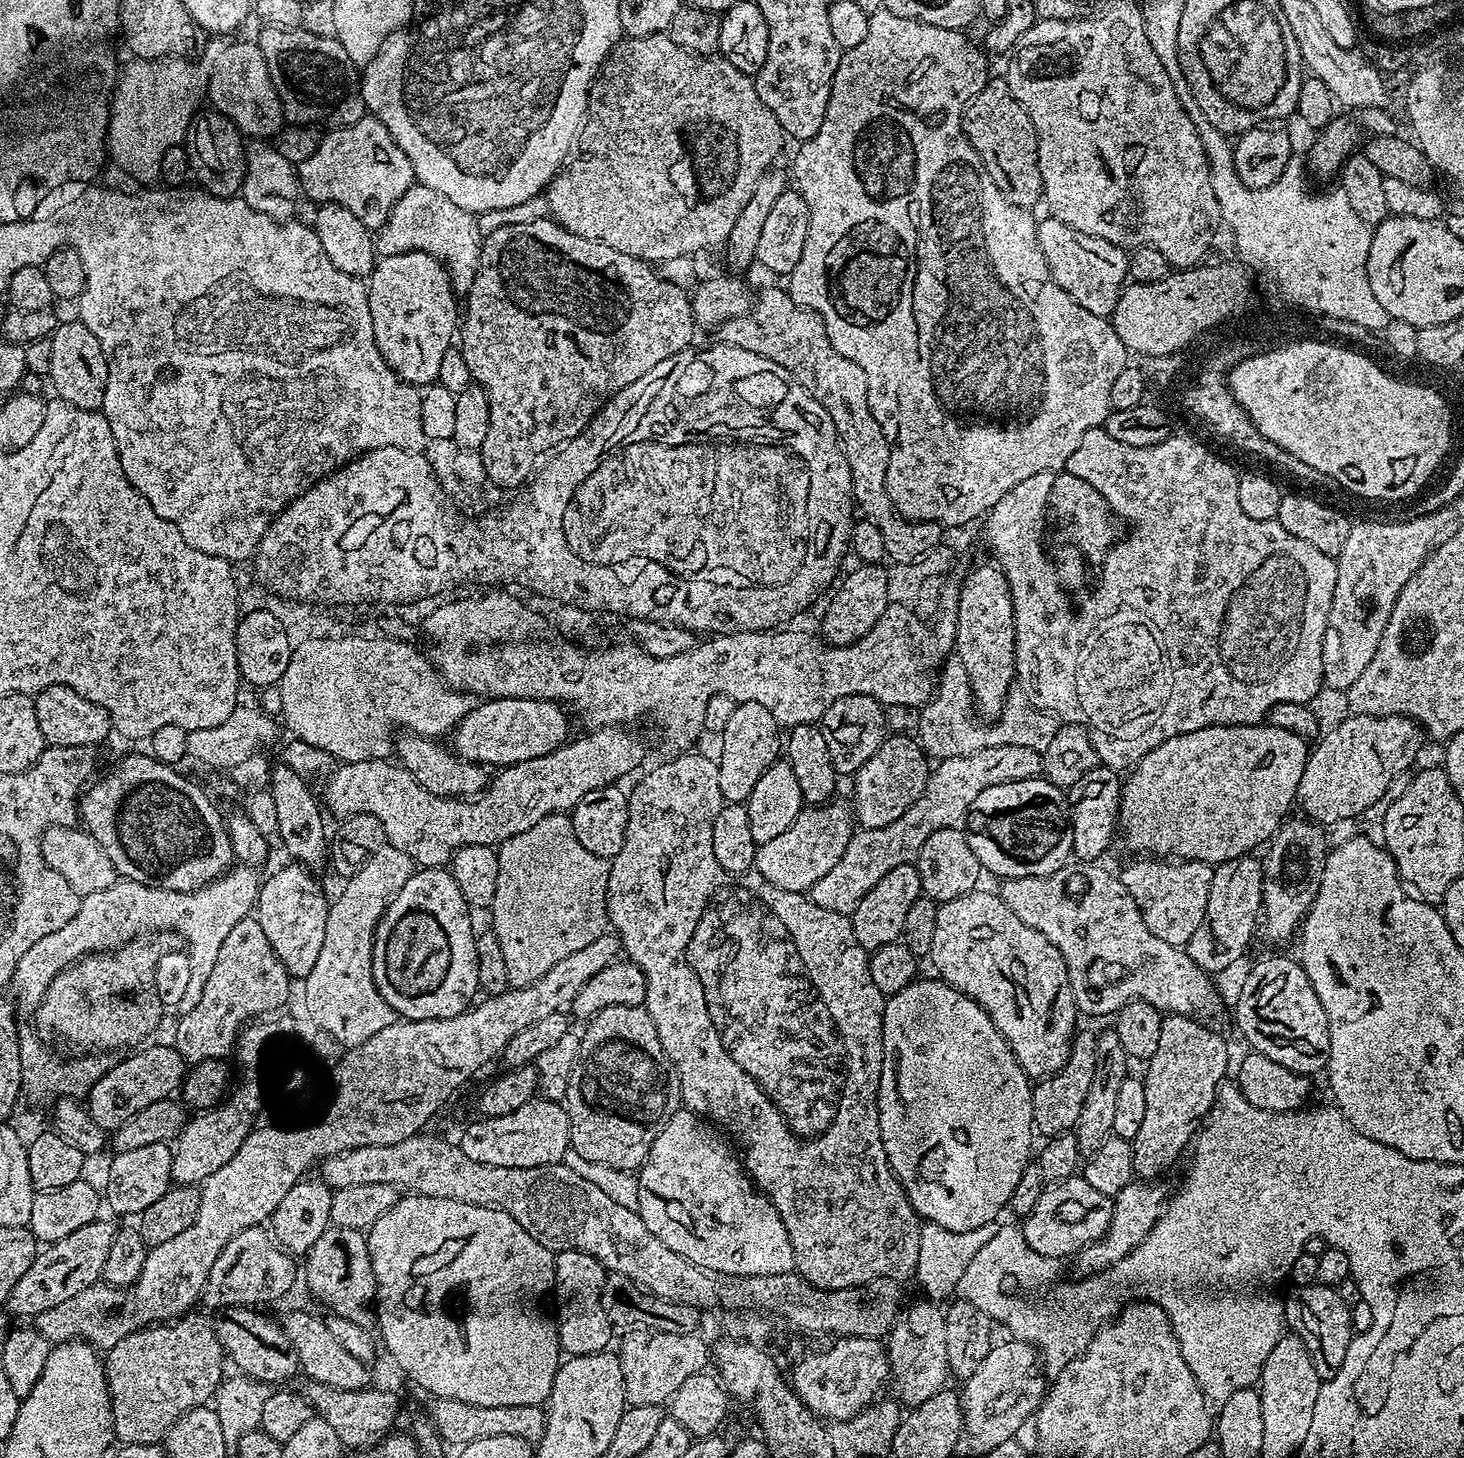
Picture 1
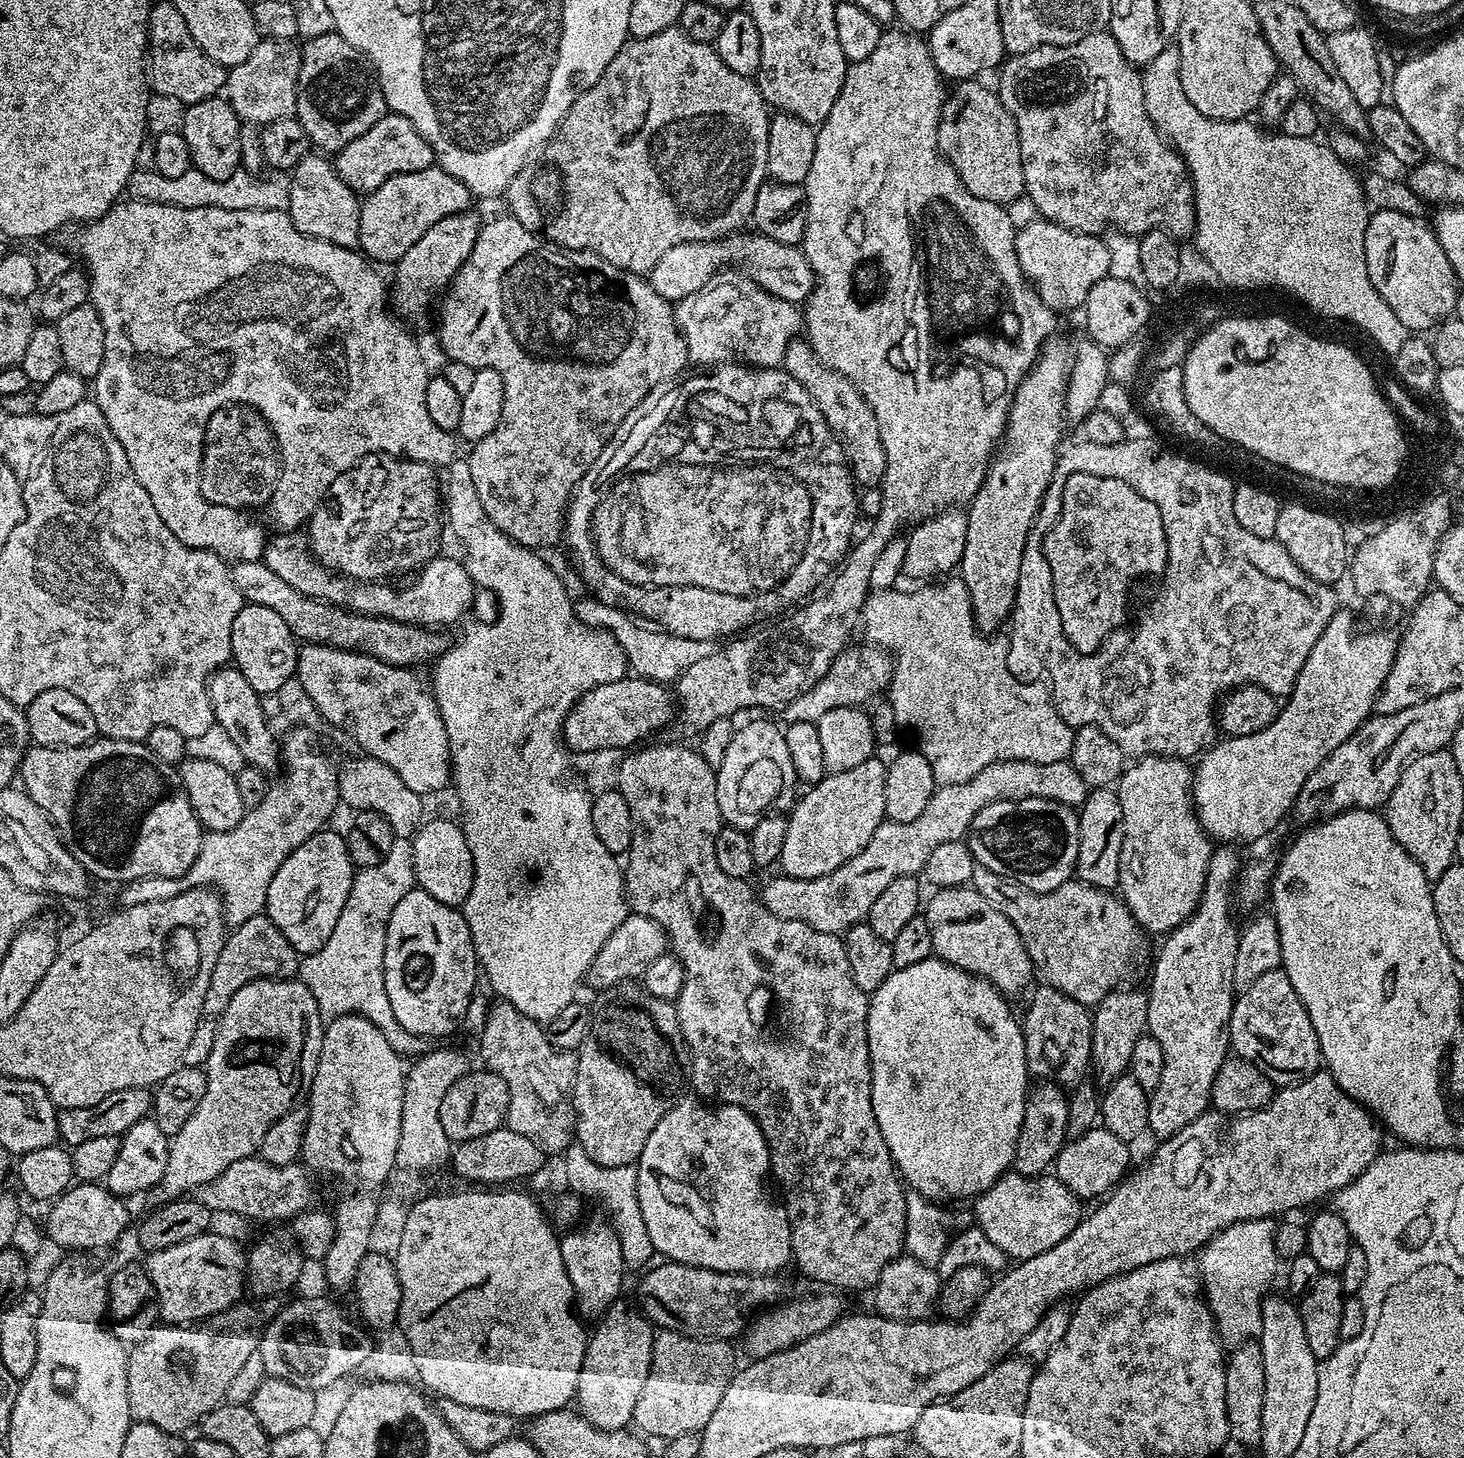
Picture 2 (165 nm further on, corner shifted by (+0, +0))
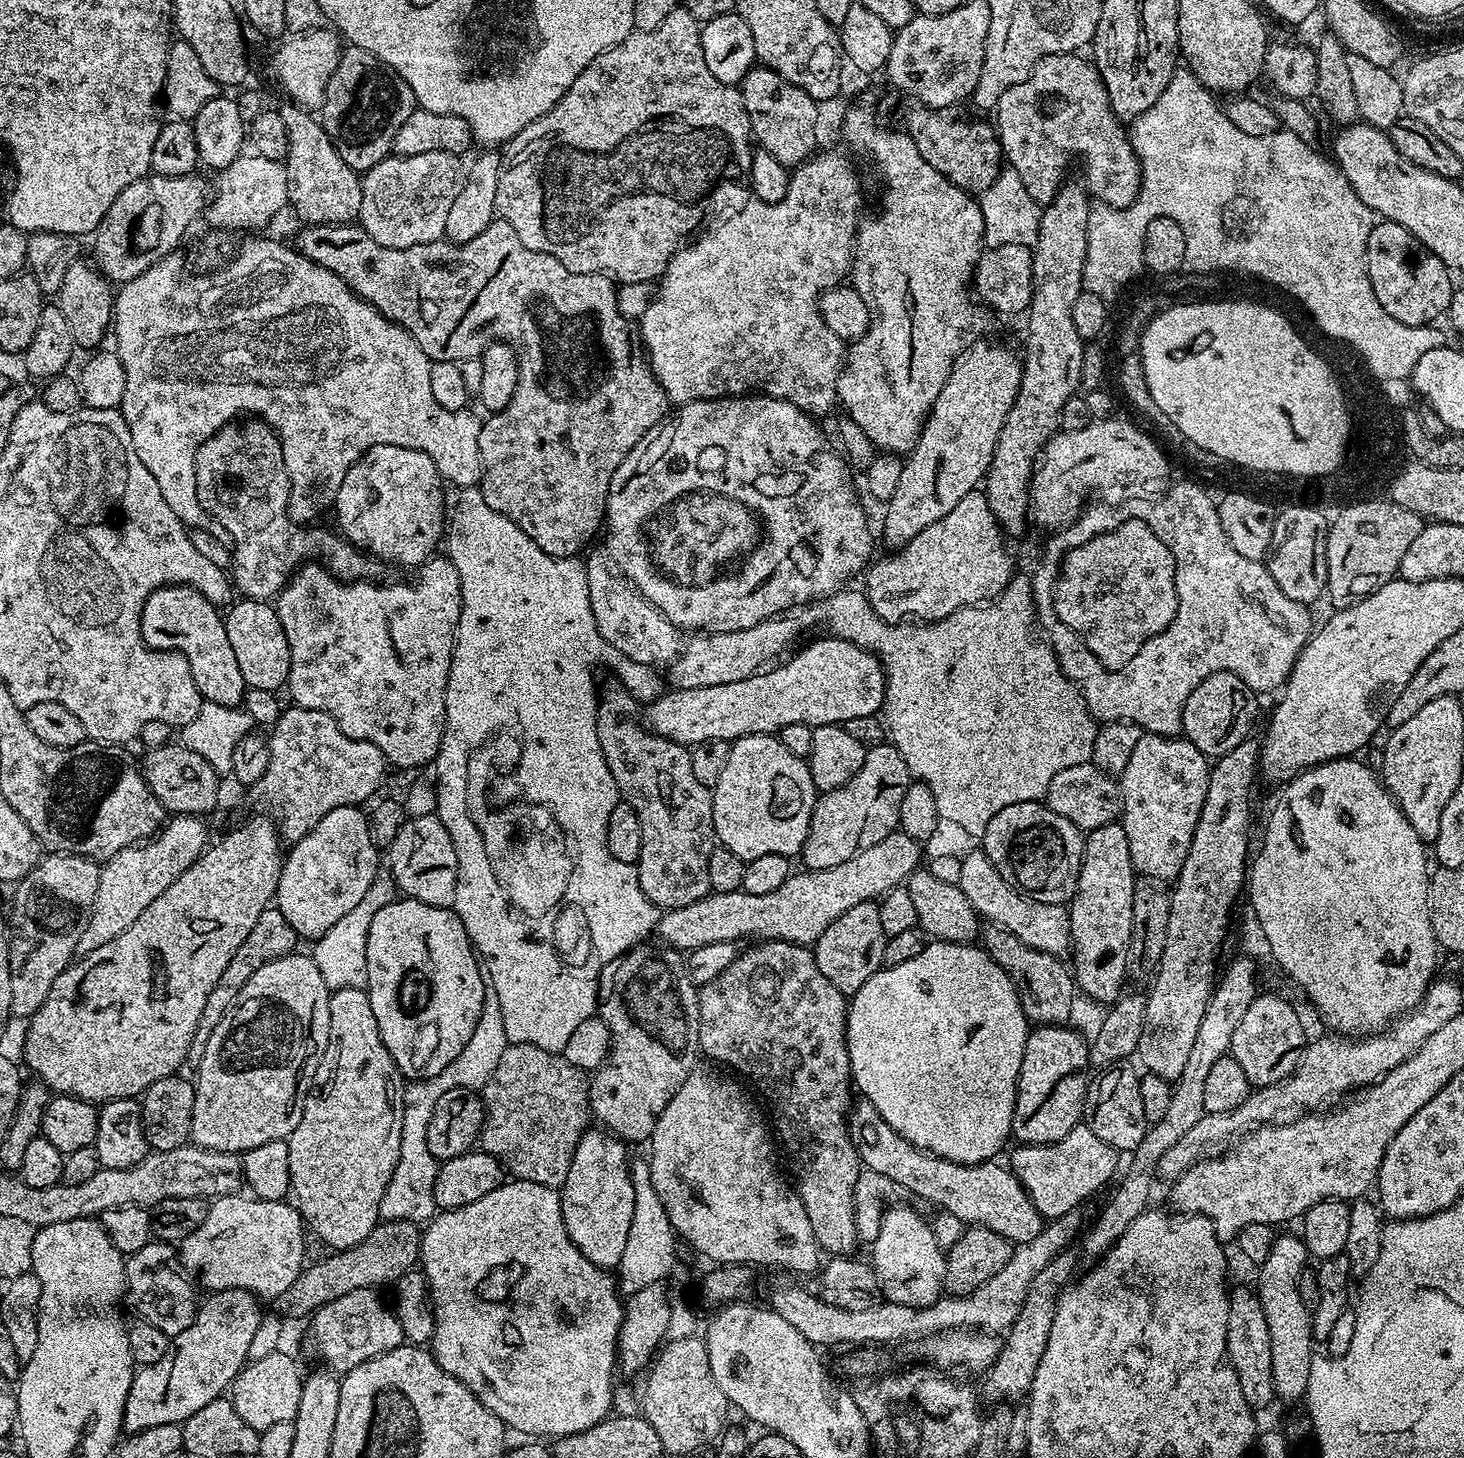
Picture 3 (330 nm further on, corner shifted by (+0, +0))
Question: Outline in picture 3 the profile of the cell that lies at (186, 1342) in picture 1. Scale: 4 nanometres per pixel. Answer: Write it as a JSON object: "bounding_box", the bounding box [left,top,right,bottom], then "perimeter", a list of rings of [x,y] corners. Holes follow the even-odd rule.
{"bounding_box":[274,1220,421,1321],"perimeter":[[[385,1220],[377,1224],[370,1234],[366,1234],[366,1238],[362,1238],[362,1242],[358,1242],[358,1246],[333,1251],[324,1261],[307,1265],[298,1278],[294,1278],[294,1286],[274,1297],[275,1311],[285,1317],[288,1315],[292,1320],[303,1321],[322,1306],[334,1302],[334,1298],[350,1294],[350,1290],[380,1290],[383,1284],[395,1285],[396,1281],[417,1267],[421,1235],[421,1229],[409,1220]]]}

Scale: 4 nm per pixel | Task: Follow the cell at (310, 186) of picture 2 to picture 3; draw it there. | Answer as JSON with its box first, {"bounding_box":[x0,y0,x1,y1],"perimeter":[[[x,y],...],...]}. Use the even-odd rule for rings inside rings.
{"bounding_box":[278,102,362,225],"perimeter":[[[284,102],[284,105],[279,105],[278,110],[282,114],[282,122],[286,122],[286,134],[290,138],[286,165],[289,184],[288,203],[291,211],[296,211],[304,219],[305,225],[352,224],[359,217],[362,206],[361,177],[350,166],[346,166],[346,162],[342,162],[342,154],[338,154],[334,142],[330,142],[319,119],[309,109]]]}

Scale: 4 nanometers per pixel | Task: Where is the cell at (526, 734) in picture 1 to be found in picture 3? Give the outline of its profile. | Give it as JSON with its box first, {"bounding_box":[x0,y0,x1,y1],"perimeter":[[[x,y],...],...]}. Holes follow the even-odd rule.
{"bounding_box":[647,639,884,746],"perimeter":[[[827,639],[806,645],[797,656],[789,655],[788,664],[777,663],[772,666],[777,668],[769,667],[738,682],[668,690],[649,706],[647,727],[676,744],[695,746],[711,740],[741,740],[759,732],[776,734],[788,724],[844,726],[854,718],[877,715],[884,707],[880,661],[849,640]]]}

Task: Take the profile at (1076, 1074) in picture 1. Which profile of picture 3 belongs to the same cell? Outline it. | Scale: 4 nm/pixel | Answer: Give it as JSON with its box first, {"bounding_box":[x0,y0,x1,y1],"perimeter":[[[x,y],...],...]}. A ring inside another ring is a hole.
{"bounding_box":[982,922,1078,1026],"perimeter":[[[988,922],[983,925],[982,940],[983,936],[982,947],[984,951],[990,954],[990,958],[994,958],[994,962],[998,962],[998,966],[1002,966],[1002,970],[1006,970],[1010,982],[1014,982],[1016,993],[1018,994],[1018,1002],[1022,1002],[1022,1010],[1028,1021],[1036,1026],[1041,1024],[1067,1025],[1071,1021],[1068,1019],[1072,1016],[1072,995],[1077,995],[1078,992],[1076,981],[1069,965],[1059,956],[1051,956],[1042,950],[1036,950],[1034,946],[1026,946],[1026,942],[1022,942],[1022,938],[1016,937],[1015,934],[1010,934],[1010,930],[999,928],[994,923]]]}

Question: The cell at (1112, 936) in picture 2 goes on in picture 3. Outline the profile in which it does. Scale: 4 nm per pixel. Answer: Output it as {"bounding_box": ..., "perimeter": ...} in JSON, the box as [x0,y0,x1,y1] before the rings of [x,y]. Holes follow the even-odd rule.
{"bounding_box":[959,850,1072,957],"perimeter":[[[983,850],[963,853],[960,861],[962,862],[962,878],[959,886],[962,894],[966,894],[972,909],[985,921],[1010,930],[1010,934],[1022,938],[1026,946],[1034,946],[1036,950],[1042,950],[1051,956],[1063,957],[1071,949],[1072,935],[1068,909],[1065,905],[1038,902],[1032,896],[1025,896],[1019,888],[1015,888],[1010,881],[1002,878],[1002,874],[998,874],[994,862],[990,862],[990,858]]]}

